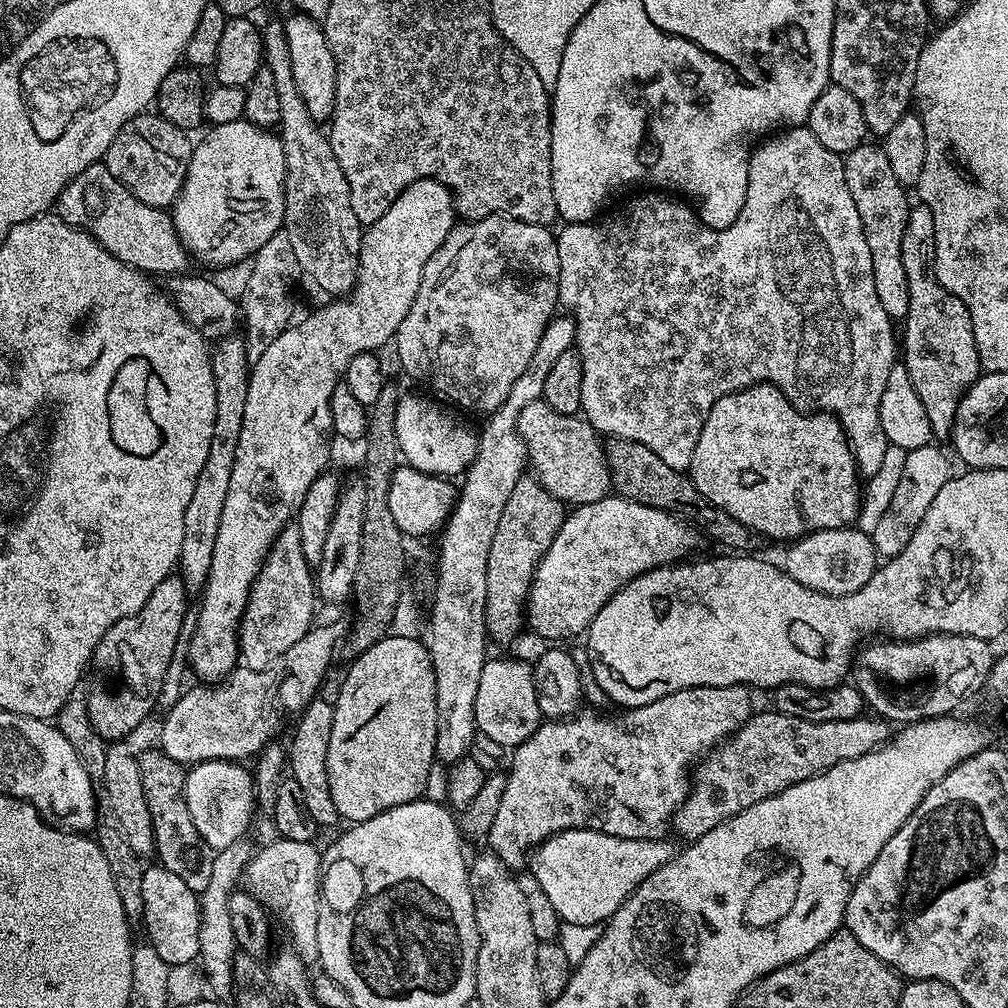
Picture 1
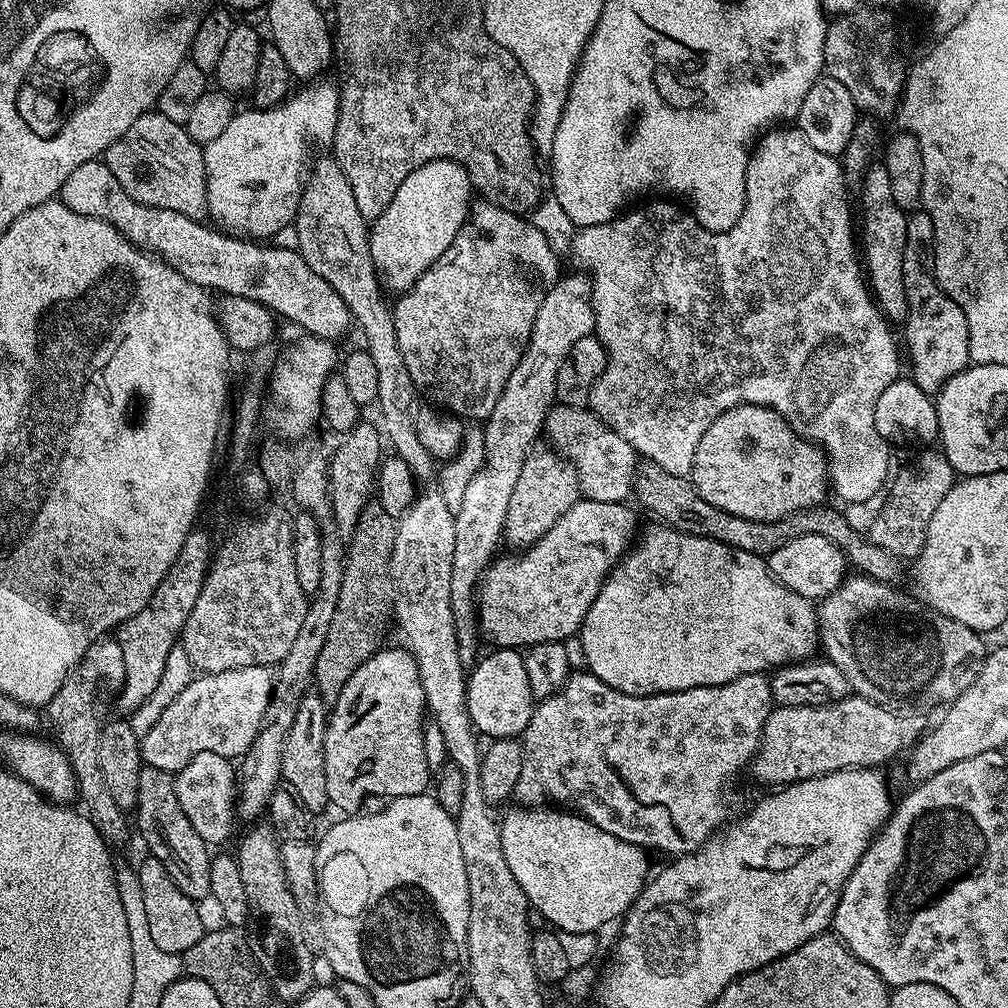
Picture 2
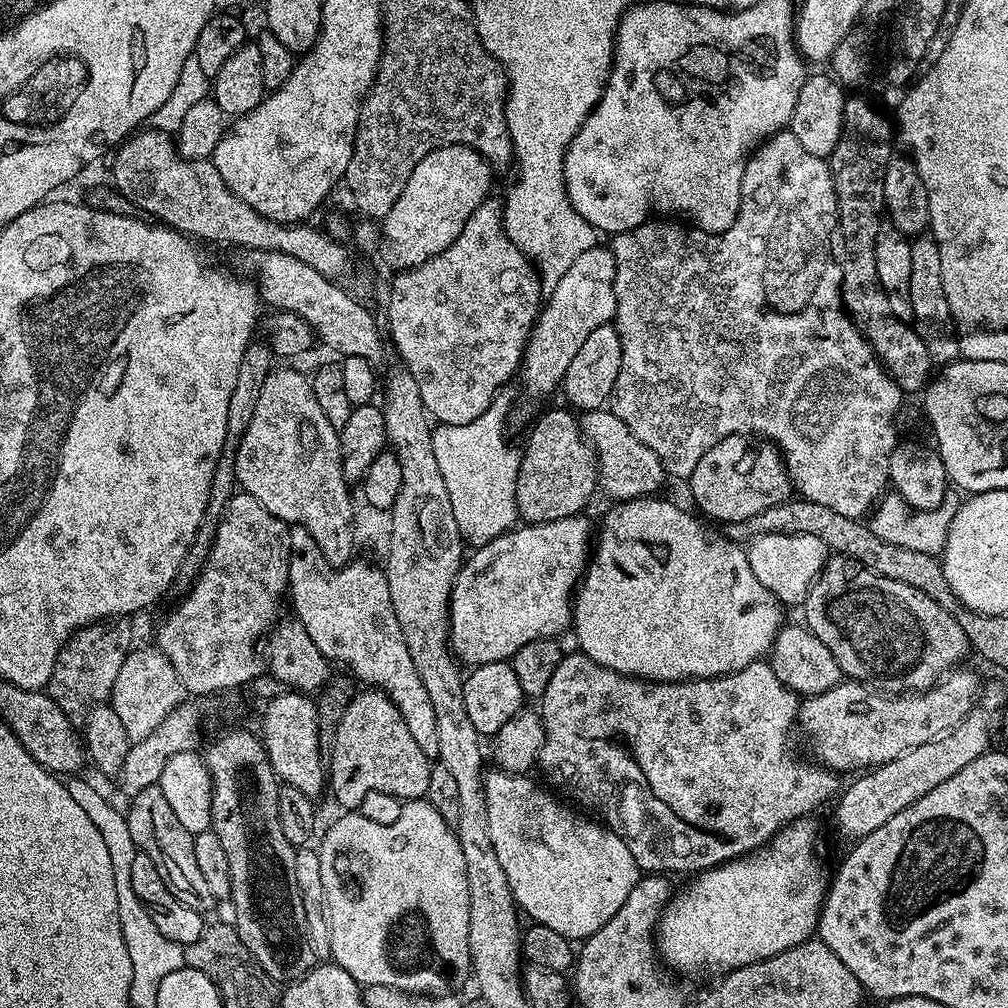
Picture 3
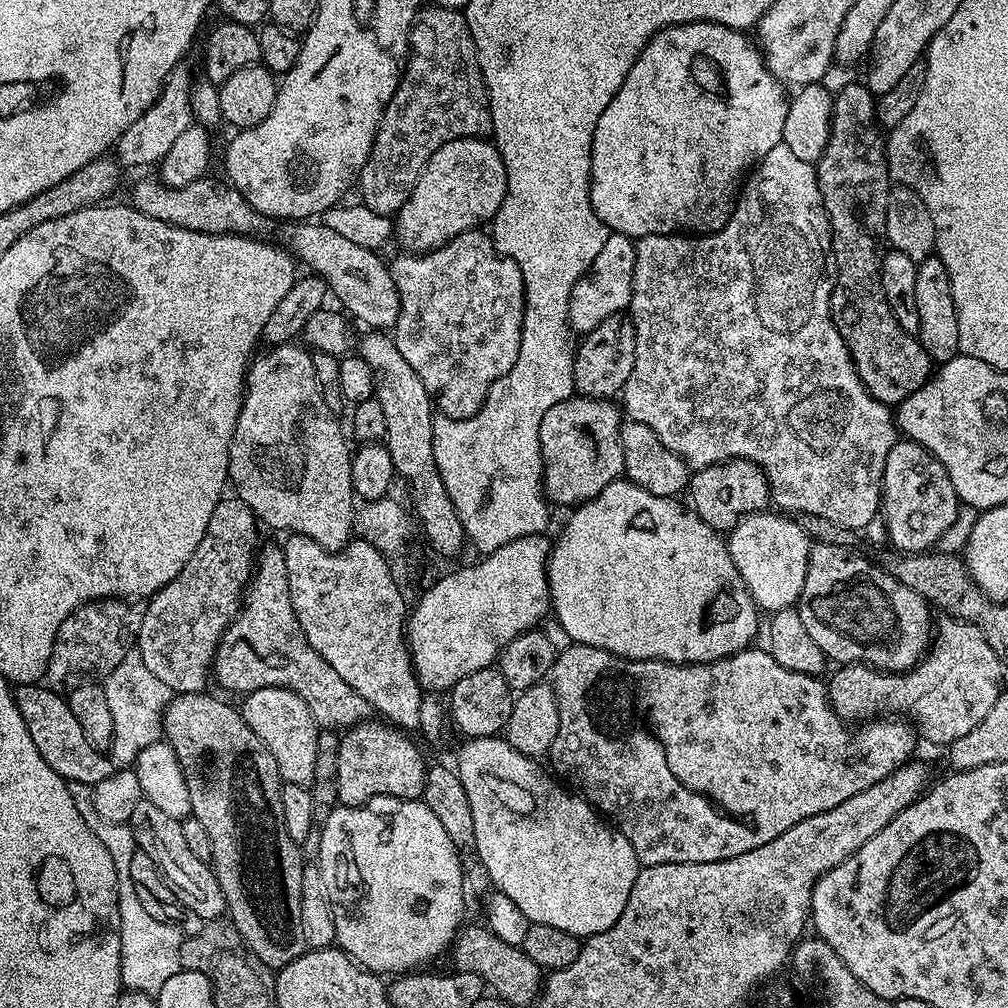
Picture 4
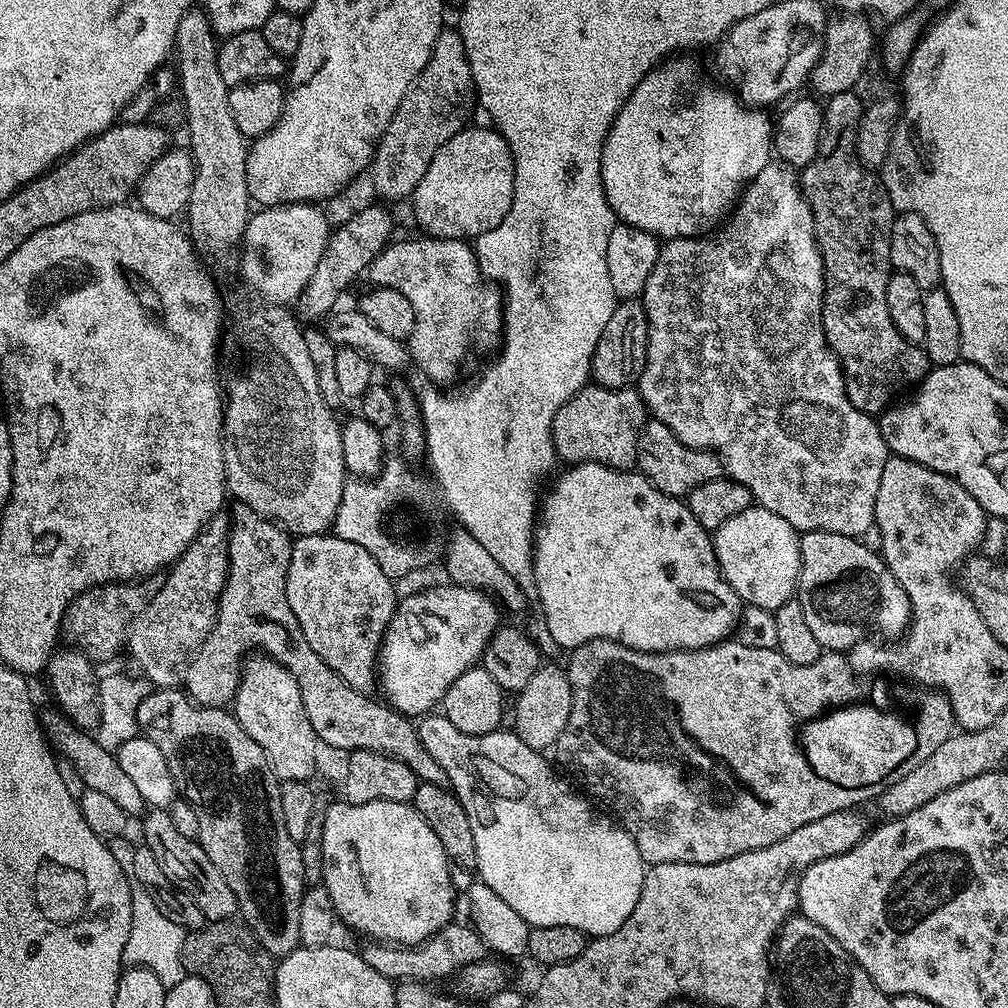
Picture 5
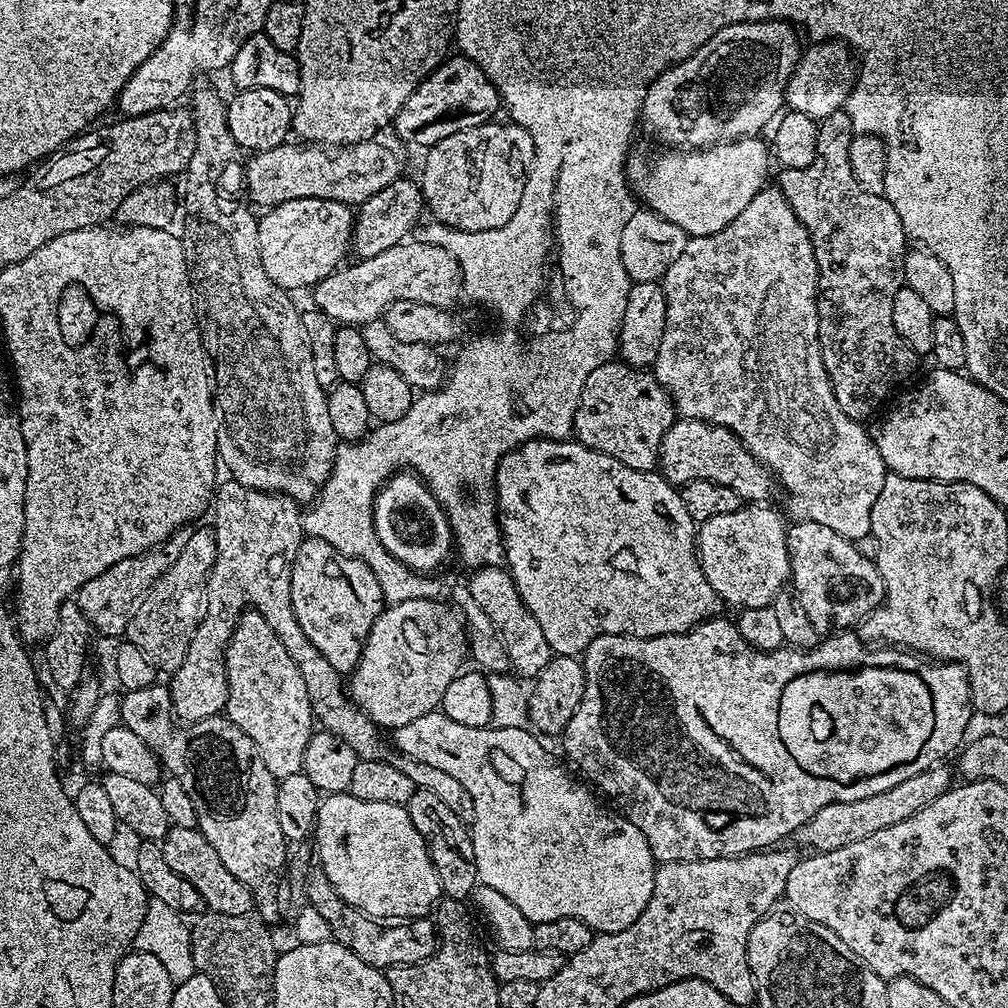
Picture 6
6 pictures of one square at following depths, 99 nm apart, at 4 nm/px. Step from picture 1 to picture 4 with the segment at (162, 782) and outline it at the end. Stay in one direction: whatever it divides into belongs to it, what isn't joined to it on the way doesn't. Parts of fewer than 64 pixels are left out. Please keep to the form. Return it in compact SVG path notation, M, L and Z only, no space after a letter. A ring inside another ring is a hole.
M141 798L134 806L134 814L130 814L127 825L133 830L137 849L154 858L164 879L179 893L180 901L190 910L194 910L198 918L205 922L216 922L225 915L222 886L218 886L218 878L211 867L205 861L199 860L189 849L181 821L170 818L170 814L165 814L163 810L158 810L154 802Z

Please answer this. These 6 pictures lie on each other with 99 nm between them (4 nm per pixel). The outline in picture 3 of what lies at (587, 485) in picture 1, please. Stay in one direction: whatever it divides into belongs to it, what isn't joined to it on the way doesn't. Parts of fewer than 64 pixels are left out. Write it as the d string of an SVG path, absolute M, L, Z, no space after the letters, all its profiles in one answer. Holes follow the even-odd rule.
M607 407L596 409L595 412L585 412L579 417L580 429L588 437L589 444L596 449L600 461L598 473L598 484L612 502L623 502L626 500L638 500L641 496L651 496L659 493L659 488L666 481L664 463L646 446L646 442L638 442L622 422Z

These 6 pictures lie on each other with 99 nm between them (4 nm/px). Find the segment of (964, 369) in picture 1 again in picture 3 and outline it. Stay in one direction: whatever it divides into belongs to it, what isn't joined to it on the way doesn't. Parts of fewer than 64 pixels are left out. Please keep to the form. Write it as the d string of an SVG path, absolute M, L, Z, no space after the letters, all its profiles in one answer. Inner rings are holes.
M930 234L915 237L910 246L910 306L914 306L911 323L918 338L926 342L933 365L943 366L957 359L960 342L950 314L950 302L946 302L946 290L942 290L942 254L938 254L938 242Z

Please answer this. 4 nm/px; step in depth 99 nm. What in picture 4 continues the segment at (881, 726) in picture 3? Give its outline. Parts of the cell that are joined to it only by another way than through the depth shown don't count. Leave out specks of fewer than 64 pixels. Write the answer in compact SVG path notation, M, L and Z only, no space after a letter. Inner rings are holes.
M944 618L935 625L934 643L930 651L920 663L907 672L881 672L867 664L842 664L832 676L832 684L827 685L828 698L832 701L832 708L845 722L860 720L868 722L881 714L903 714L918 729L919 735L924 736L932 744L947 746L958 738L970 734L986 714L990 714L994 702L998 702L1000 693L1005 687L1004 672L1006 665L994 654L990 642L986 642L984 632L978 626L967 624L961 620Z

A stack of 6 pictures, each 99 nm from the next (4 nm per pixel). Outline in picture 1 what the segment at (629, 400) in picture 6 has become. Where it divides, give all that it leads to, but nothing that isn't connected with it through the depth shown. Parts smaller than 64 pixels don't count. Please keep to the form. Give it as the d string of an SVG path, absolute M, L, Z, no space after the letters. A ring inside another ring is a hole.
M525 474L514 486L510 499L502 510L502 519L498 521L498 531L494 542L490 542L490 562L486 562L486 626L489 637L496 640L512 640L526 624L526 605L528 592L532 589L532 579L541 558L550 550L550 542L558 534L566 515L566 506L554 494L550 494L540 485L535 475Z

